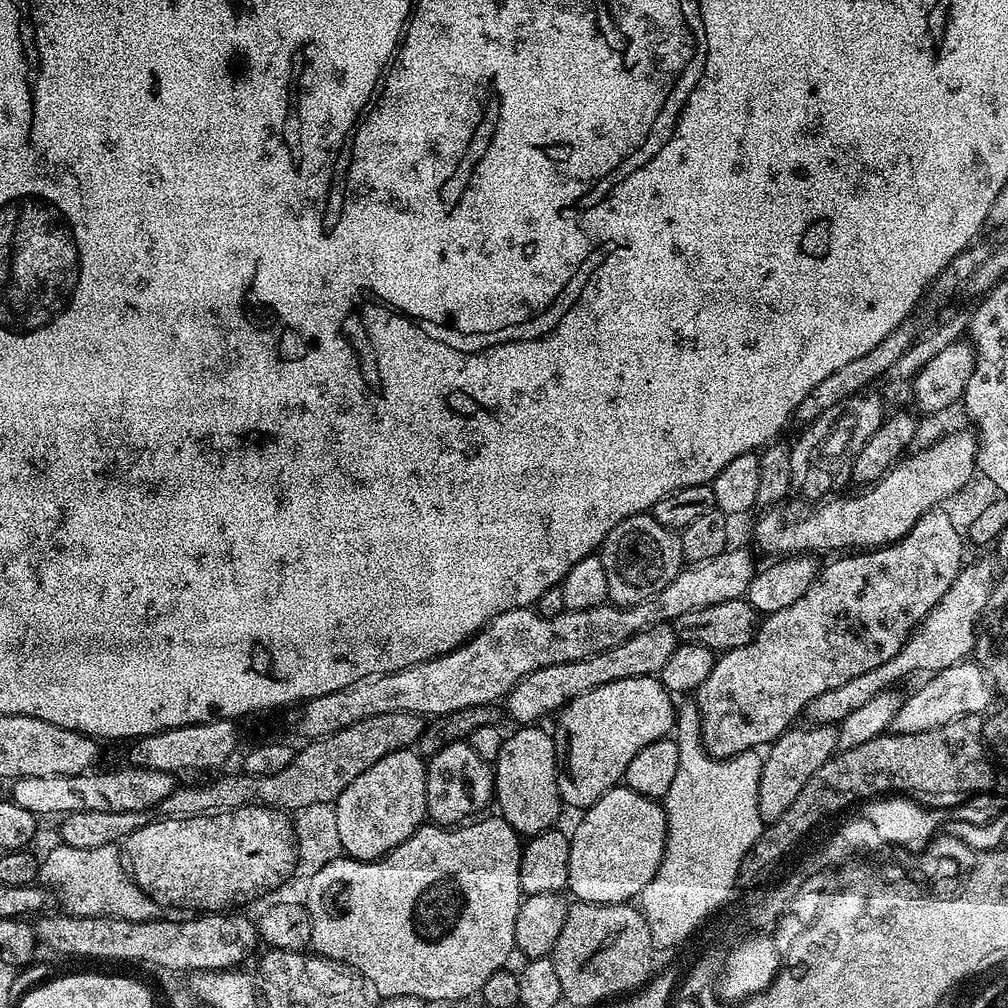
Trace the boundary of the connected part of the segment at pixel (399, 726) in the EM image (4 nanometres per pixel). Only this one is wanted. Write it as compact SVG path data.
M395 712L394 714L374 714L374 718L362 718L362 722L354 722L350 726L346 726L342 730L338 730L329 736L323 736L321 740L313 740L305 743L296 757L290 762L290 766L286 766L283 770L278 770L278 774L266 774L265 776L246 776L237 774L237 776L220 776L217 780L212 780L209 784L188 784L177 786L172 789L171 794L166 798L162 798L162 802L158 802L154 809L155 815L161 820L185 820L186 818L206 818L207 816L217 816L218 814L226 814L233 812L239 808L249 808L251 804L254 806L262 806L263 808L279 808L289 814L295 813L296 809L302 806L314 806L314 802L322 802L323 804L332 804L342 794L342 790L346 790L346 786L350 786L350 782L354 782L354 778L358 778L358 774L366 774L366 770L370 770L370 766L374 766L374 762L382 762L382 758L386 758L386 754L394 754L403 748L412 748L415 745L417 738L424 733L425 721L419 716L410 714L409 712Z

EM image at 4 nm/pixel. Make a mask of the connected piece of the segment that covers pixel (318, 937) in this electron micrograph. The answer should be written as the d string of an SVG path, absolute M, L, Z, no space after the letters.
M499 815L487 816L461 823L459 826L441 826L435 822L425 822L421 824L416 833L410 838L406 838L406 842L402 842L394 851L381 859L354 860L341 858L332 860L326 866L322 866L307 881L308 897L306 897L306 903L314 922L311 947L324 958L336 960L340 964L355 969L357 973L366 977L377 987L381 997L414 994L414 998L422 998L426 1002L432 1002L432 1000L464 1000L467 996L475 997L482 990L482 986L486 986L486 975L444 976L444 948L448 952L457 952L460 956L468 956L471 952L506 951L507 948L514 945L514 922L518 919L518 910L522 899L520 891L522 837Z

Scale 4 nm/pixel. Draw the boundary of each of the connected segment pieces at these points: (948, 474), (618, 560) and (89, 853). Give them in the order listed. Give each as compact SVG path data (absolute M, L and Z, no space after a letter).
M968 430L952 432L925 448L917 447L897 460L881 480L857 491L860 492L857 496L825 499L816 506L821 508L794 524L787 524L776 510L765 511L768 513L756 524L756 544L764 552L776 552L772 554L840 554L845 550L871 550L894 544L909 532L922 514L943 505L943 500L973 483L978 472L977 443L975 431Z
M650 514L631 516L618 522L618 526L614 526L610 534L606 534L598 555L602 570L606 570L608 600L622 608L646 602L650 594L658 594L662 586L674 582L674 578L686 564L679 531L662 526Z
M63 842L57 843L43 853L42 880L54 896L56 891L56 896L64 907L61 909L70 916L109 916L135 921L154 920L158 916L158 906L132 879L122 859L121 849L114 844L98 846L95 850L78 850L75 846L66 846Z

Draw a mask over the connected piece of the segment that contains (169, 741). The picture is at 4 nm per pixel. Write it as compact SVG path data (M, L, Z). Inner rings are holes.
M211 720L201 724L187 724L181 728L168 728L153 736L141 736L131 741L128 756L137 768L162 770L173 774L204 772L207 768L220 768L228 755L240 744L240 732L235 720Z

